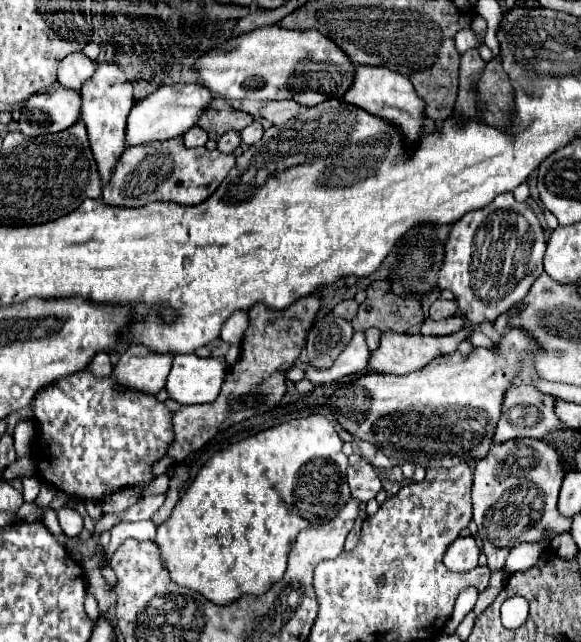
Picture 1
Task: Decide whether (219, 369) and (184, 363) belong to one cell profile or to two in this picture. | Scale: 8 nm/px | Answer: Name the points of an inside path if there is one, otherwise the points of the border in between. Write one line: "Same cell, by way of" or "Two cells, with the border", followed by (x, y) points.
Same cell, by way of (202, 366)

